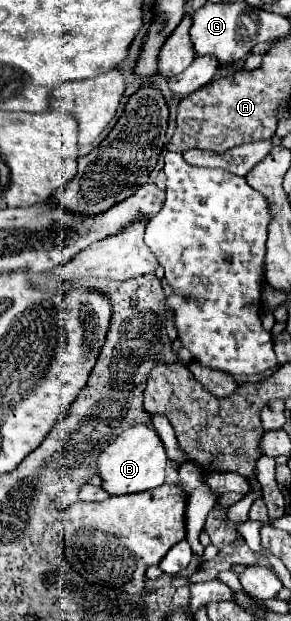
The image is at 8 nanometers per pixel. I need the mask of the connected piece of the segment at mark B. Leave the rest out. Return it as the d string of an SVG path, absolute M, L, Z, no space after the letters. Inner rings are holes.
M144 424L132 426L124 430L114 442L110 442L110 446L106 446L98 454L98 476L102 480L100 486L110 496L122 496L122 494L134 494L134 492L158 488L160 484L164 484L166 460L168 458L158 434Z

